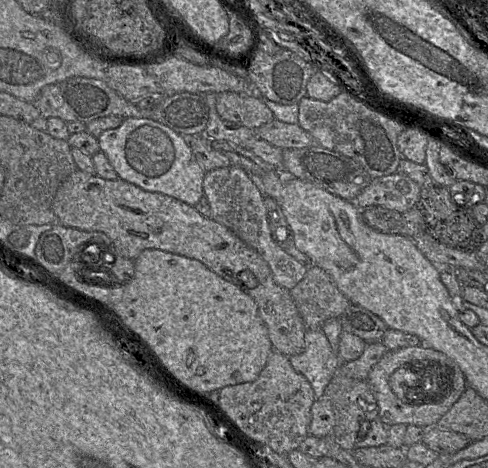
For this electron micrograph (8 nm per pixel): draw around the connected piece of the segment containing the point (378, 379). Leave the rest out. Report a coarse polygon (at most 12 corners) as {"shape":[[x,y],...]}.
{"shape":[[425,345],[387,350],[367,383],[385,426],[436,425],[468,386]]}

